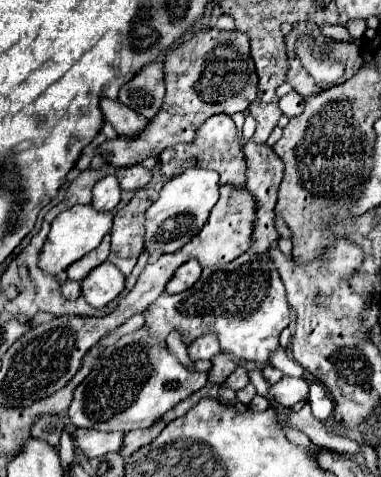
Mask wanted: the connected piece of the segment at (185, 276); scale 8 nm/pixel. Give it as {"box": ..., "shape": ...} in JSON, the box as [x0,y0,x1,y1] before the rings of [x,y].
{"box":[165,260,201,294],"shape":[[[189,260],[189,262],[185,262],[185,264],[173,274],[173,278],[171,278],[171,280],[167,282],[167,286],[165,286],[165,292],[167,292],[167,294],[179,294],[179,292],[187,290],[189,286],[193,286],[193,284],[199,280],[199,276],[201,276],[201,266],[199,266],[199,262]]]}

